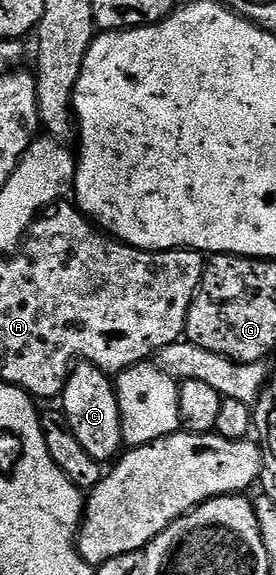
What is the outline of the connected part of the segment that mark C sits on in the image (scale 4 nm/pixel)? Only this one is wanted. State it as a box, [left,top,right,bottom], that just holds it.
[60,360,124,462]

